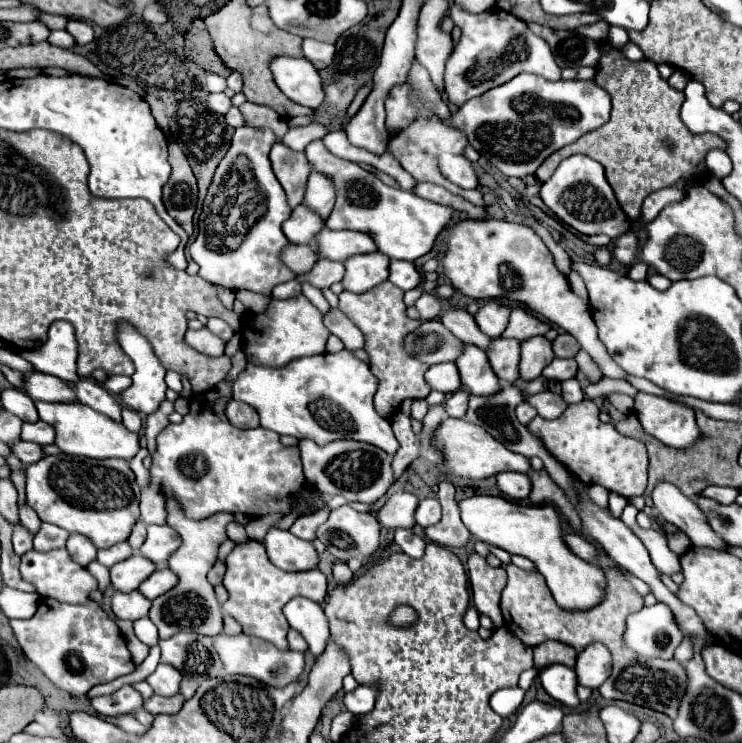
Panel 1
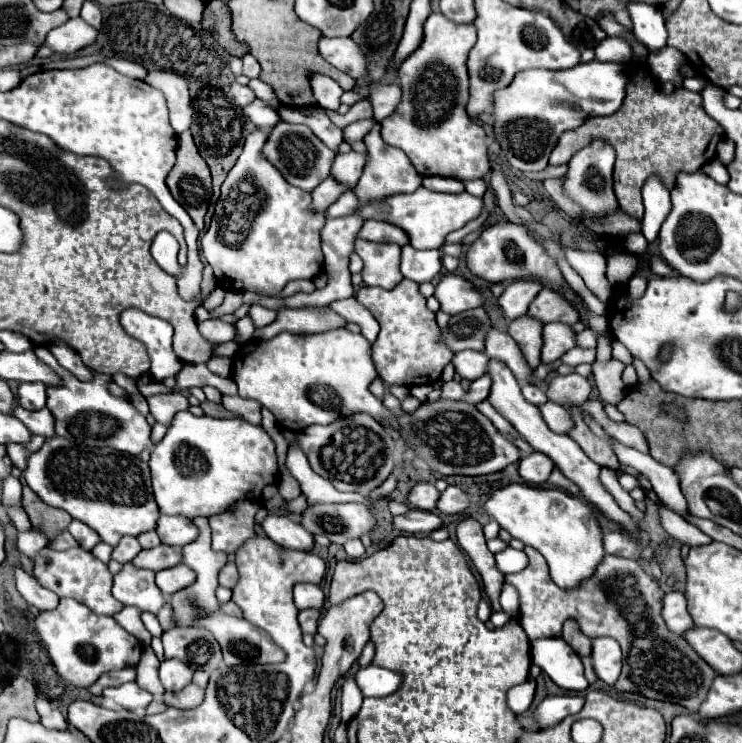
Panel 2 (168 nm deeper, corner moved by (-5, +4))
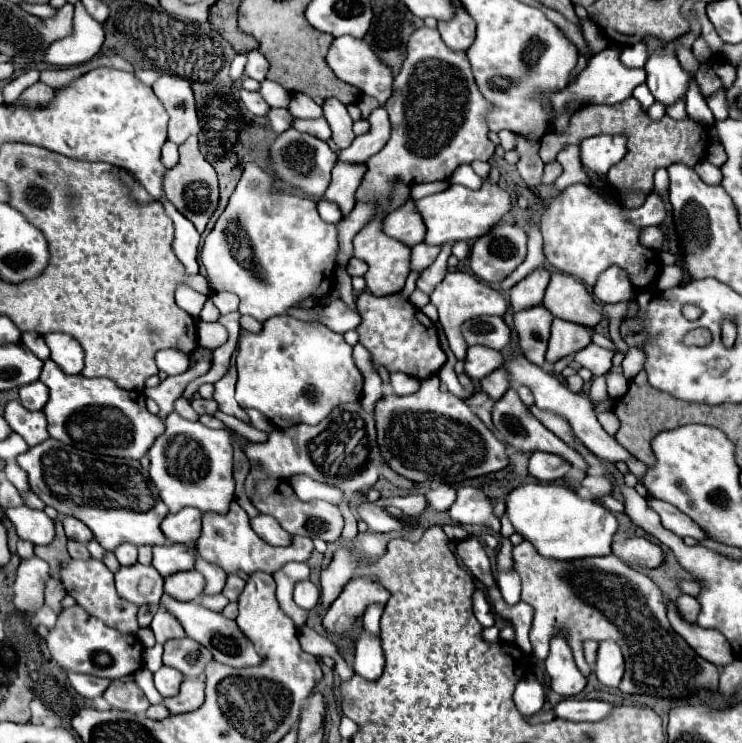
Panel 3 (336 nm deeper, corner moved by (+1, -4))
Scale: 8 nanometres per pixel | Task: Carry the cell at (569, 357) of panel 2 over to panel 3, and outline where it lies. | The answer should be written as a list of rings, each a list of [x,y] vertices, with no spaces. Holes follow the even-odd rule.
[[[589,344],[587,348],[583,348],[575,354],[575,362],[579,362],[583,368],[589,368],[593,372],[593,376],[601,376],[611,368],[613,354],[615,354],[613,350],[601,348],[597,344]]]

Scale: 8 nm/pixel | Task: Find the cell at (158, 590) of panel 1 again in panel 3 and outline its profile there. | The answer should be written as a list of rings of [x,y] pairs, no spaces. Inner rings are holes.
[[[197,570],[189,572],[177,572],[173,576],[165,578],[165,592],[177,600],[197,600],[203,594],[205,588],[205,578]]]

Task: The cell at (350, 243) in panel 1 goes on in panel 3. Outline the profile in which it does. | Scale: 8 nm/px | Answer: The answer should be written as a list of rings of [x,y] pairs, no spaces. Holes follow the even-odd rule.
[[[409,198],[401,208],[397,208],[397,212],[393,210],[387,216],[383,230],[385,230],[385,234],[393,236],[395,240],[401,240],[409,248],[413,248],[413,244],[423,242],[425,240],[425,224],[423,224],[419,210],[415,208],[415,200]]]

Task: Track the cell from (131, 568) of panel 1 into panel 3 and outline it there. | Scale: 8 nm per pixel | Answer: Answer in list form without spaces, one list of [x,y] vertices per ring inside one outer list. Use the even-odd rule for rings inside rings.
[[[165,544],[153,548],[153,566],[161,576],[171,576],[181,570],[193,570],[197,560],[197,548],[193,544]]]

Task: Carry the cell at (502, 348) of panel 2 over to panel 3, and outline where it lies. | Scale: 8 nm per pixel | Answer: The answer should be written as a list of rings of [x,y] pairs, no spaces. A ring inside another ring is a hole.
[[[513,358],[513,360],[505,362],[505,368],[509,368],[509,372],[513,372],[513,382],[515,382],[515,384],[525,384],[525,386],[529,386],[529,390],[531,390],[533,396],[535,396],[535,406],[537,406],[537,408],[549,410],[549,412],[555,412],[555,414],[563,416],[563,418],[569,422],[571,430],[581,438],[581,442],[583,442],[595,456],[607,458],[607,460],[611,460],[613,464],[615,464],[617,460],[627,462],[629,452],[625,452],[625,448],[623,448],[613,436],[609,436],[609,434],[603,430],[603,426],[599,424],[599,420],[597,420],[595,412],[593,412],[593,402],[591,402],[591,400],[587,400],[583,394],[571,392],[571,390],[565,386],[565,382],[559,380],[553,372],[545,372],[541,366],[535,366],[535,364],[531,364],[529,360],[525,360],[525,358]]]

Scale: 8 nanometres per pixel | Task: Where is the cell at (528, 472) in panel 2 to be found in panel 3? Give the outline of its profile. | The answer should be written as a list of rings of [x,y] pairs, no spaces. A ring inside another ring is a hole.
[[[533,452],[529,460],[529,474],[541,482],[555,482],[563,478],[571,470],[571,464],[555,454],[549,452]]]

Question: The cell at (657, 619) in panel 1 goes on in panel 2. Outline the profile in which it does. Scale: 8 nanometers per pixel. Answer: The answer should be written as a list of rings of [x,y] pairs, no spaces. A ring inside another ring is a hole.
[[[669,592],[663,598],[663,608],[661,608],[661,618],[667,622],[669,632],[677,636],[685,636],[689,628],[693,628],[693,620],[687,612],[687,602],[683,592]]]

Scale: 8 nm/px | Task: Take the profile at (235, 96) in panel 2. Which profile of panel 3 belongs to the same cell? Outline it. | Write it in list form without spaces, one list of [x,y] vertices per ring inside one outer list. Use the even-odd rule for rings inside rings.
[[[241,90],[241,100],[245,102],[245,106],[249,106],[249,112],[253,112],[255,116],[267,116],[271,110],[271,106],[263,100],[263,96],[259,92]]]

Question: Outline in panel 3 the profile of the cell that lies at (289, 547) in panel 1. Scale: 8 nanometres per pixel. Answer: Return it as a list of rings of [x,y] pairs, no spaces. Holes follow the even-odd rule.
[[[257,514],[255,518],[251,518],[251,528],[269,544],[275,544],[275,546],[285,546],[289,544],[291,536],[279,526],[279,522],[269,516],[269,514]]]

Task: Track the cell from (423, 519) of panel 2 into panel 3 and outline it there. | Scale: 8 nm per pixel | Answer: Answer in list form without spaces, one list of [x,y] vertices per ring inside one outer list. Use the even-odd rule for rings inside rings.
[[[361,502],[357,506],[357,514],[361,520],[365,520],[369,524],[369,528],[373,532],[393,532],[397,528],[401,528],[401,522],[393,516],[387,516],[387,512],[383,508],[379,508],[373,502]]]

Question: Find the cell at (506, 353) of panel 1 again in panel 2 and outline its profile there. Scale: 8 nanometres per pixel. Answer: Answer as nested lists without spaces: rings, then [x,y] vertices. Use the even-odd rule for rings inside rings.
[[[519,316],[509,324],[509,336],[519,344],[529,368],[539,366],[539,348],[541,348],[541,324],[529,316]]]

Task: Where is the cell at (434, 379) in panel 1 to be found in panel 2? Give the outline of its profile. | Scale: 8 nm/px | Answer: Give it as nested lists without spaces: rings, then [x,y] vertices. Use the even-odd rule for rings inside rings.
[[[463,350],[459,354],[453,356],[451,364],[455,366],[455,374],[461,376],[463,380],[477,380],[479,376],[483,376],[483,368],[487,366],[487,356],[483,352],[471,352],[471,350]]]

